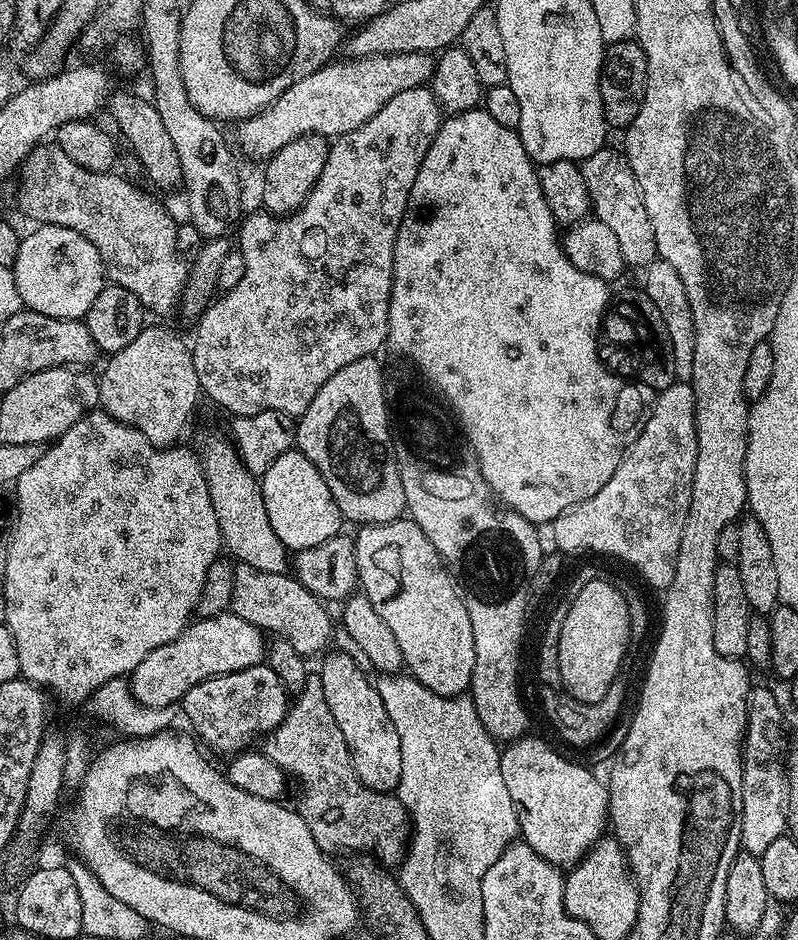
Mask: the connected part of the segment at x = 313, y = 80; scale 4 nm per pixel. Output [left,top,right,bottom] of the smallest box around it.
[235,52,433,162]

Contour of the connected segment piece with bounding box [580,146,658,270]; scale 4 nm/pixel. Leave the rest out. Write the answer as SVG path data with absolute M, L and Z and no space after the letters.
M619 147L599 148L593 156L580 164L580 173L586 182L591 211L595 219L606 222L606 226L610 226L610 231L618 238L618 247L622 249L625 265L629 269L647 268L650 262L658 258L654 242L654 226L650 226L650 214L646 214L640 187L634 178L634 170L630 170L627 156Z

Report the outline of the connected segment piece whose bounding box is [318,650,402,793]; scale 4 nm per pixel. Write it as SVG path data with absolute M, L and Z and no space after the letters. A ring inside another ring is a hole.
M332 650L323 657L324 665L318 669L322 694L326 694L326 706L330 706L334 722L338 722L339 735L346 742L358 778L370 790L395 793L402 778L402 742L386 714L386 706L382 706L375 683L368 681L367 674L356 665L357 657L349 652Z

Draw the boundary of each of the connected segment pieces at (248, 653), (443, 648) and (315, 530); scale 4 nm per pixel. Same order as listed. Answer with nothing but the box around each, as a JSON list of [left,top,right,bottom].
[[130,610,266,708],[354,518,474,696],[260,450,342,550]]

